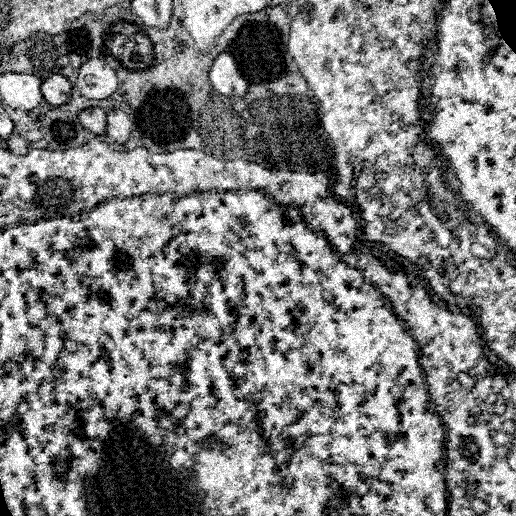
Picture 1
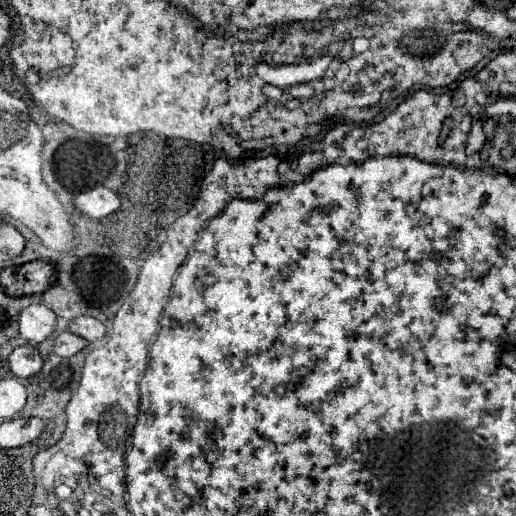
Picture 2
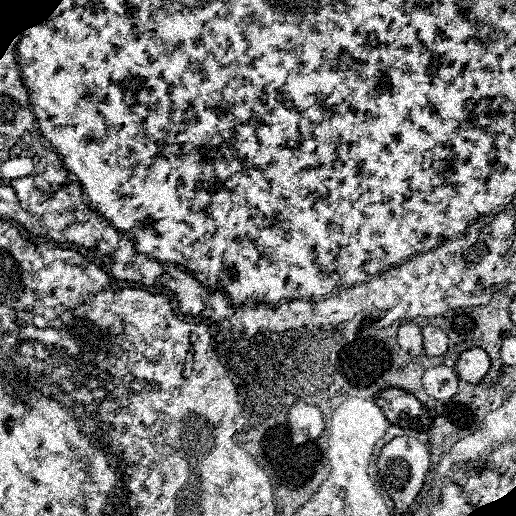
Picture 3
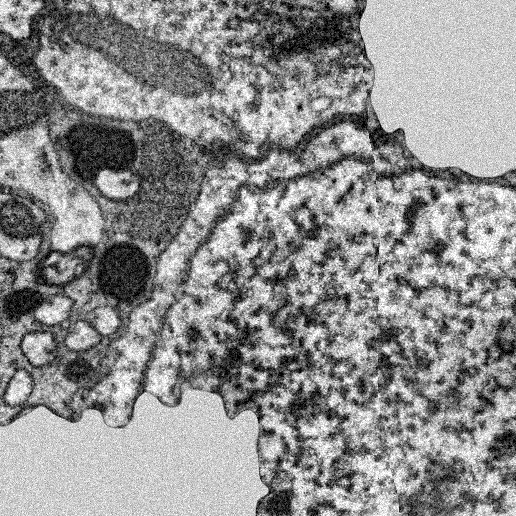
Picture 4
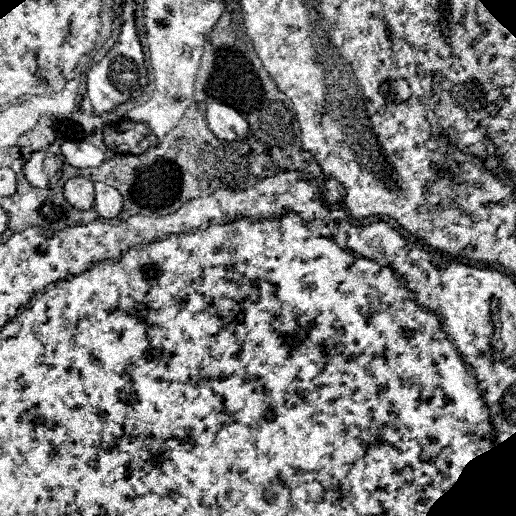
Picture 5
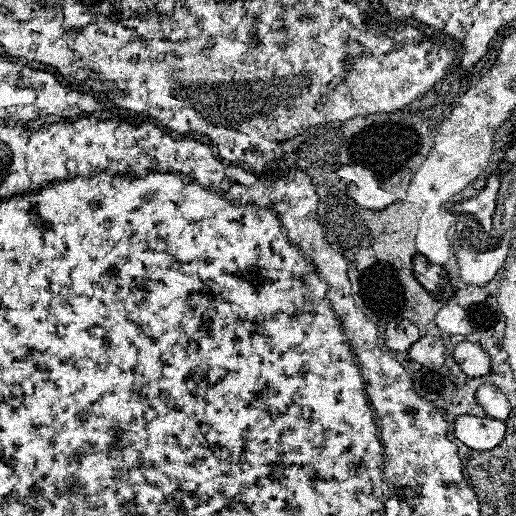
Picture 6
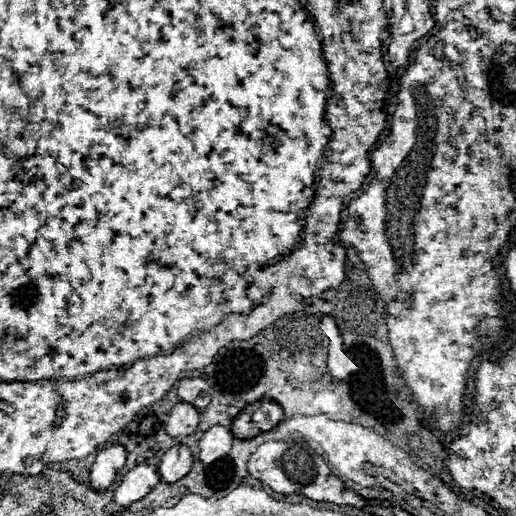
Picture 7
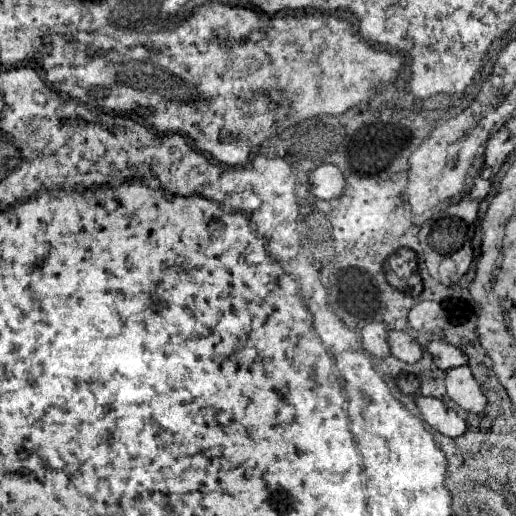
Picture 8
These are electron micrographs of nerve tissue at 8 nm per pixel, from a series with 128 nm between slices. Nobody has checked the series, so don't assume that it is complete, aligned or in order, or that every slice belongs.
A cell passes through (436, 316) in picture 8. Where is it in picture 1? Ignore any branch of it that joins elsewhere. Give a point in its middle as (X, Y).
(95, 79)

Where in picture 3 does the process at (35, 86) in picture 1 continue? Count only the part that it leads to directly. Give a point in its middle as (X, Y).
(514, 351)

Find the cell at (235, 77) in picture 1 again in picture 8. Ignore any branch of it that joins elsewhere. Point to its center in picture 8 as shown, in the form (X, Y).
(327, 182)

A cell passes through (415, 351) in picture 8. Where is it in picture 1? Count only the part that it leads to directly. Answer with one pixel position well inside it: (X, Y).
(93, 118)

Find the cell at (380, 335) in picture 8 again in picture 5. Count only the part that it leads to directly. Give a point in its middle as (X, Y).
(107, 201)

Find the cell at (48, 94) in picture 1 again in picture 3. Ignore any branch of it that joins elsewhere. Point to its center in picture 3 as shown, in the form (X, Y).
(473, 363)

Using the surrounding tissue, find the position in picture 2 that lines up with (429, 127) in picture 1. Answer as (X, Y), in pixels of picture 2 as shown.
(215, 46)

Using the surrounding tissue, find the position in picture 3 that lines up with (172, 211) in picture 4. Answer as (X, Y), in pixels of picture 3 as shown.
(295, 336)

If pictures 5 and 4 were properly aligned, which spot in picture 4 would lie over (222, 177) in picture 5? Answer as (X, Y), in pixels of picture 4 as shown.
(173, 220)

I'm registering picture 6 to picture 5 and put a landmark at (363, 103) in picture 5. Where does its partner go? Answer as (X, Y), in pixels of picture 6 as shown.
(291, 71)

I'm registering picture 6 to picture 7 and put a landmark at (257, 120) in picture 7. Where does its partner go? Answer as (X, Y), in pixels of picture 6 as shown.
(137, 250)

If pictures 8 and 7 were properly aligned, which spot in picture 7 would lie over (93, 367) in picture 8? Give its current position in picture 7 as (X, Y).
(135, 89)

